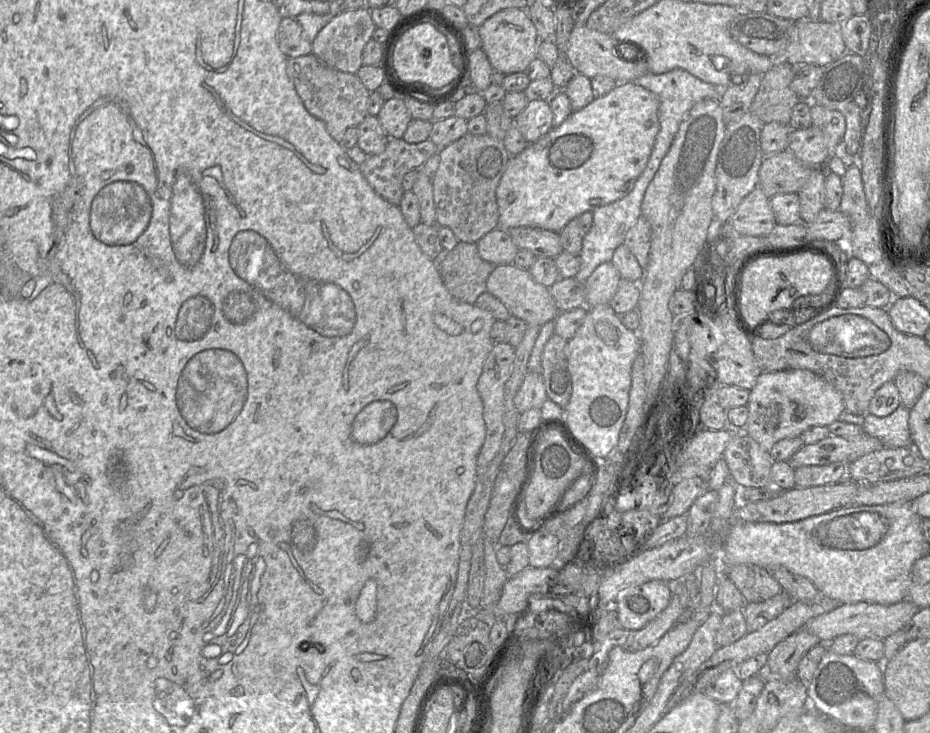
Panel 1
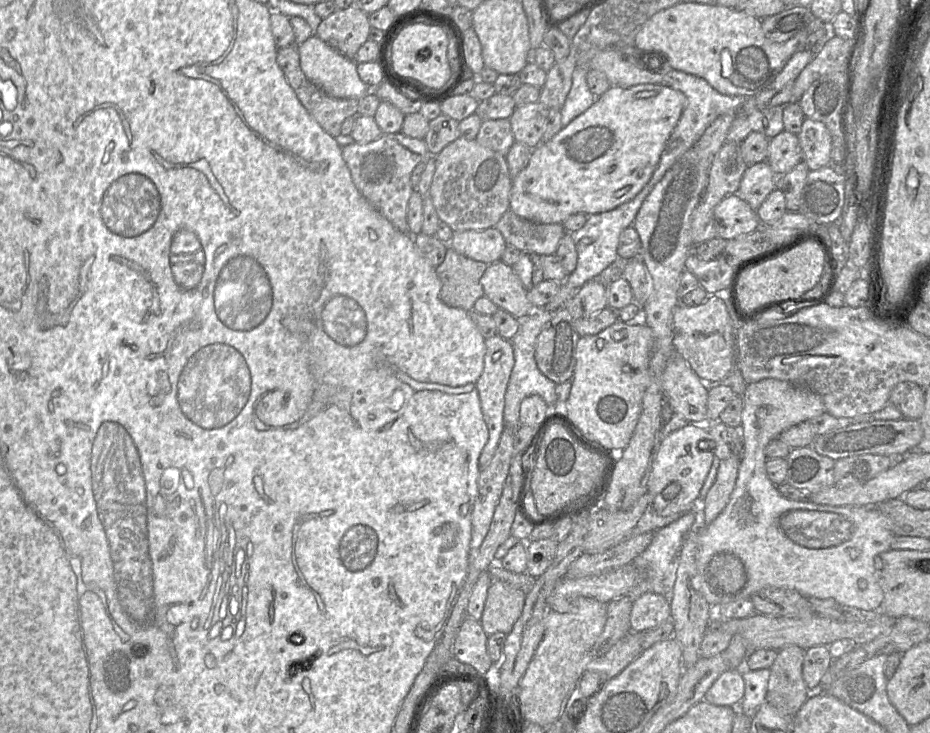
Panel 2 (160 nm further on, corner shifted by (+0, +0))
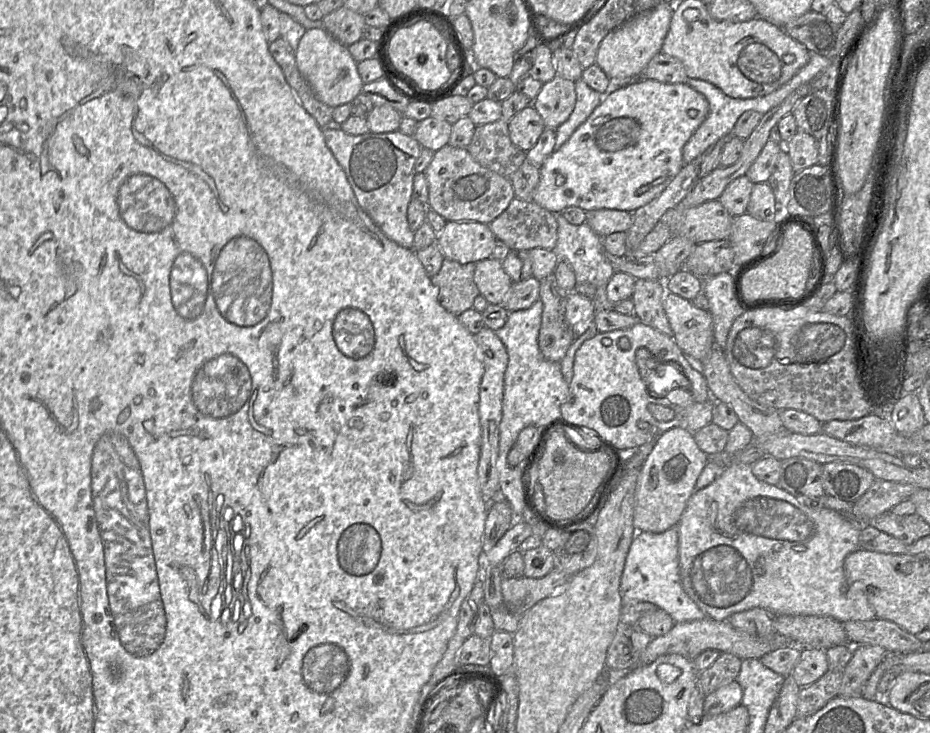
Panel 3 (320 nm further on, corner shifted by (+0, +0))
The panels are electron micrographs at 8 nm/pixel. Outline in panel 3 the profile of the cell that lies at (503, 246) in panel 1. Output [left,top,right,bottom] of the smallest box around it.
[436,220,495,264]

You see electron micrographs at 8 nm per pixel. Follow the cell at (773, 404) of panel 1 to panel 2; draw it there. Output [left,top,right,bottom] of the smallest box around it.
[693,378,894,611]

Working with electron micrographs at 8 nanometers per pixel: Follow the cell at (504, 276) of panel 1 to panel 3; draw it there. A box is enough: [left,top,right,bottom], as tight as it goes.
[474,258,512,305]

